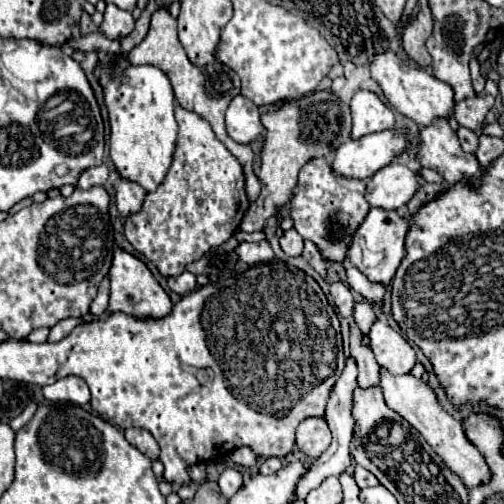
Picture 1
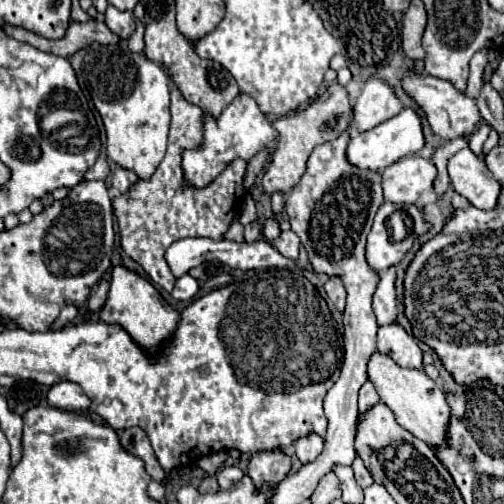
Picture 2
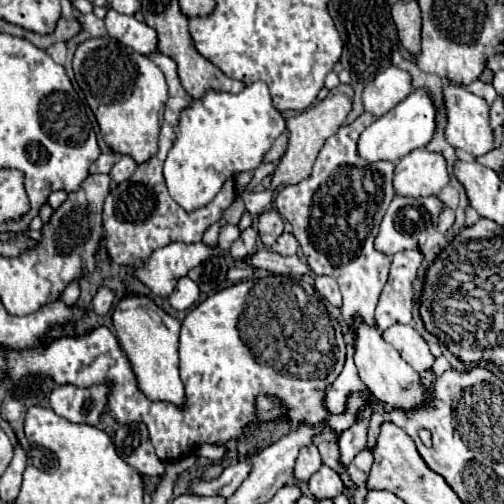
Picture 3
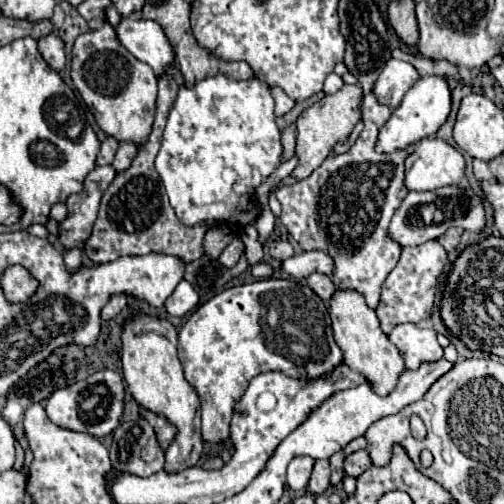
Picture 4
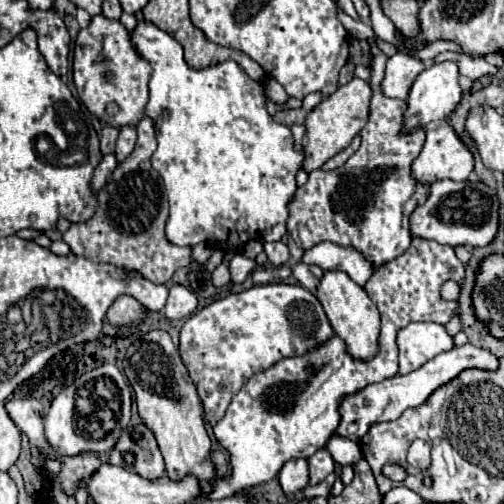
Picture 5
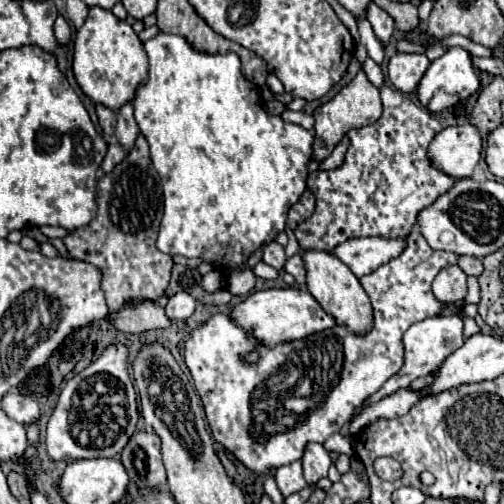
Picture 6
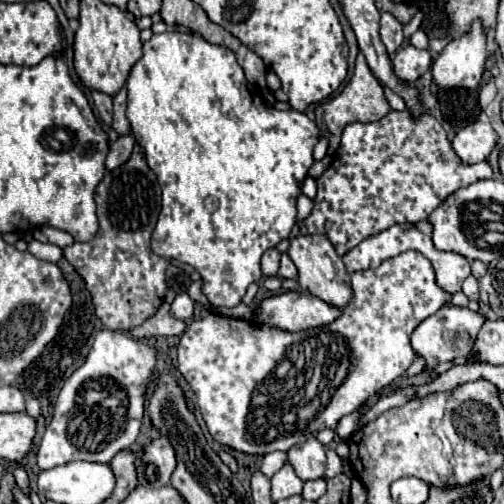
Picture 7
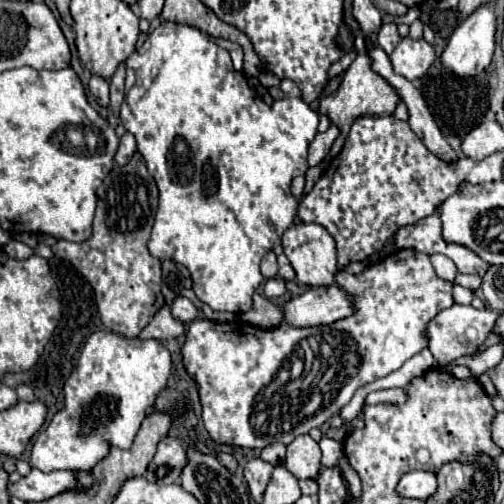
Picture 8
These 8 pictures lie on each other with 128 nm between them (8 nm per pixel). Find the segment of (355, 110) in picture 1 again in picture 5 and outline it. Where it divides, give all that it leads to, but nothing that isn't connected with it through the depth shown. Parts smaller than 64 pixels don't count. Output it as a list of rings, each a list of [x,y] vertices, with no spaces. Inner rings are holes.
[[[394,54],[386,62],[386,72],[382,80],[382,92],[388,98],[406,100],[412,82],[420,72],[424,72],[424,62],[406,54]]]

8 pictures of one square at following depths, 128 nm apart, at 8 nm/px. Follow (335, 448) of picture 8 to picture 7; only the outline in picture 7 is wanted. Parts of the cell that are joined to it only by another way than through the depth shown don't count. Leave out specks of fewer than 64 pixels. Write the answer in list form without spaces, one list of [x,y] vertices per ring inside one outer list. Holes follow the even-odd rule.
[[[332,448],[326,450],[326,456],[328,456],[328,468],[326,468],[326,476],[324,478],[338,476],[342,472],[342,460],[338,458],[338,454]]]

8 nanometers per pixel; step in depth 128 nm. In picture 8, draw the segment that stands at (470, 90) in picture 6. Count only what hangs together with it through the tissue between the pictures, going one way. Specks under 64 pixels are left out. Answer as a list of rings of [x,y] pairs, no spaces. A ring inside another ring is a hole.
[[[486,4],[480,6],[474,14],[470,14],[450,36],[446,50],[442,52],[440,60],[442,66],[450,72],[454,72],[460,78],[470,78],[480,74],[490,62],[492,62],[492,54],[494,54],[494,34],[496,34],[496,16],[494,10]]]

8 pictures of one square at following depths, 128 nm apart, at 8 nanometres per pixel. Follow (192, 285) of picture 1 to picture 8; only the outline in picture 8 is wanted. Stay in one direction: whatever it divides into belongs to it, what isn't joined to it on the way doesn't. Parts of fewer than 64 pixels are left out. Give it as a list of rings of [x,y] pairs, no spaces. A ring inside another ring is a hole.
[[[178,296],[178,298],[174,300],[174,304],[172,304],[172,316],[174,316],[176,320],[188,324],[188,322],[192,322],[192,320],[198,316],[198,310],[196,310],[196,306],[194,306],[188,298]]]

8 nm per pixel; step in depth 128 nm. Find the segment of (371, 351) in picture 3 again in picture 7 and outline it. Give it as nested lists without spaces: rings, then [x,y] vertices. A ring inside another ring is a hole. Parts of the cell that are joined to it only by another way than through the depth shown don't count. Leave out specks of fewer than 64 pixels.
[[[298,236],[290,240],[288,256],[298,268],[298,284],[308,290],[310,294],[318,296],[326,304],[332,304],[336,308],[344,308],[344,304],[350,304],[352,300],[352,286],[350,286],[350,274],[344,268],[342,258],[336,254],[334,246],[324,236]]]

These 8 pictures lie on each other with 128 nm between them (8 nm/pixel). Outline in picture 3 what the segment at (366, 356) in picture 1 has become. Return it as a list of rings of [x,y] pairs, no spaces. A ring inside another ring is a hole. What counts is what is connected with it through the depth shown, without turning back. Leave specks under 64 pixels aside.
[[[370,402],[364,412],[360,412],[360,420],[352,424],[352,428],[344,430],[340,434],[340,452],[342,452],[342,462],[350,464],[358,452],[366,448],[366,434],[368,434],[368,420],[376,412],[376,402]]]

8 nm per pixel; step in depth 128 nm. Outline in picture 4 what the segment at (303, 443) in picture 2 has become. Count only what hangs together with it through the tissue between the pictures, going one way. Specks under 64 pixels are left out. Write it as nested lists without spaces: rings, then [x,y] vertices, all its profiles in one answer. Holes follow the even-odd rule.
[[[298,456],[288,464],[288,486],[292,490],[306,490],[310,474],[314,468],[314,458]]]

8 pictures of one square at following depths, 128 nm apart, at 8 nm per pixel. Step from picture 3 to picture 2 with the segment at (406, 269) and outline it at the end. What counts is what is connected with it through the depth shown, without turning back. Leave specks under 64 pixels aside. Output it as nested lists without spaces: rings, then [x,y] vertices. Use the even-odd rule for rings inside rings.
[[[392,266],[384,276],[380,276],[374,298],[372,298],[372,306],[374,306],[374,314],[378,318],[378,324],[392,324],[396,322],[396,290],[394,290],[394,280],[396,280],[396,268]]]

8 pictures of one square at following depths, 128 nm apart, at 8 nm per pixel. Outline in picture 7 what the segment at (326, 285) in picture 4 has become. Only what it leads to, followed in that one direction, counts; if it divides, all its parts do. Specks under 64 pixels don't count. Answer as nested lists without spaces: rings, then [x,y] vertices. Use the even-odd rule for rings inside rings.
[[[282,254],[282,262],[280,262],[280,272],[278,272],[280,278],[298,278],[298,270],[294,266],[294,262],[290,260],[288,254]]]

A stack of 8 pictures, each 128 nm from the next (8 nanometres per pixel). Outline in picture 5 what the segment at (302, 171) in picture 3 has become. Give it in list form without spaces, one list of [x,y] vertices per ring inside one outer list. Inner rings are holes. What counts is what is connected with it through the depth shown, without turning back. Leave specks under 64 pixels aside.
[[[352,80],[346,86],[340,86],[336,90],[336,94],[324,98],[304,120],[306,126],[306,146],[304,146],[304,164],[302,170],[304,172],[312,172],[316,168],[320,168],[328,158],[336,156],[338,152],[342,152],[352,138],[366,126],[368,122],[368,104],[370,104],[370,88],[360,80]],[[362,88],[364,88],[364,96],[362,96]],[[328,114],[328,116],[326,116]]]

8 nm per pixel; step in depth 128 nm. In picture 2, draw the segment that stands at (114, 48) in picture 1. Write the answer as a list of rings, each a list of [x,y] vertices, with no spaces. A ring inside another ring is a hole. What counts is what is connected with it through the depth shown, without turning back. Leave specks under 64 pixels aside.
[[[90,18],[88,22],[70,22],[70,28],[62,40],[48,40],[34,32],[28,32],[24,28],[14,28],[14,26],[4,26],[4,30],[6,30],[6,34],[14,36],[16,40],[28,42],[42,52],[50,52],[50,54],[64,56],[64,58],[72,56],[74,52],[78,52],[86,46],[92,46],[94,42],[112,44],[118,40],[104,22],[98,22],[94,18]]]

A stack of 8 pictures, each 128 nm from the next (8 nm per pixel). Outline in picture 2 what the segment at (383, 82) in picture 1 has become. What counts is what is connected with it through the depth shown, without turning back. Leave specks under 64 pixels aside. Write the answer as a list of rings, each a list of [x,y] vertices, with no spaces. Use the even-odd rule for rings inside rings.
[[[406,74],[402,76],[402,90],[424,110],[428,124],[434,134],[438,134],[444,140],[454,140],[462,134],[472,134],[478,128],[480,112],[476,106],[476,100],[468,98],[466,94],[458,92],[448,80],[434,78],[430,74]]]

